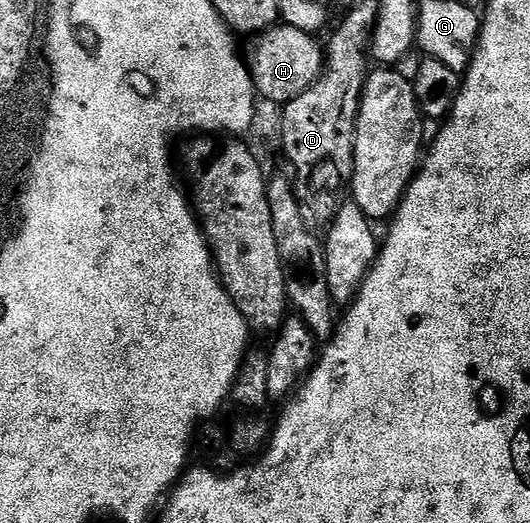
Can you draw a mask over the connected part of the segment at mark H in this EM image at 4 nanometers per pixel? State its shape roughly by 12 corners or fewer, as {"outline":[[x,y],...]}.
{"outline":[[280,23],[253,38],[257,96],[285,106],[325,68],[311,33]]}

